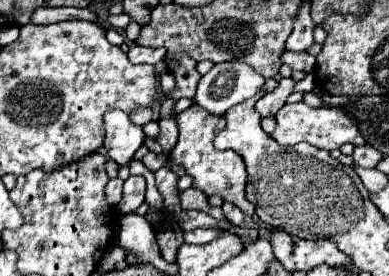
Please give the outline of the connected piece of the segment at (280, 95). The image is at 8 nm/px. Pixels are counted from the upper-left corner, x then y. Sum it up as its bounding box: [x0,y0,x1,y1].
[255,77,295,118]

